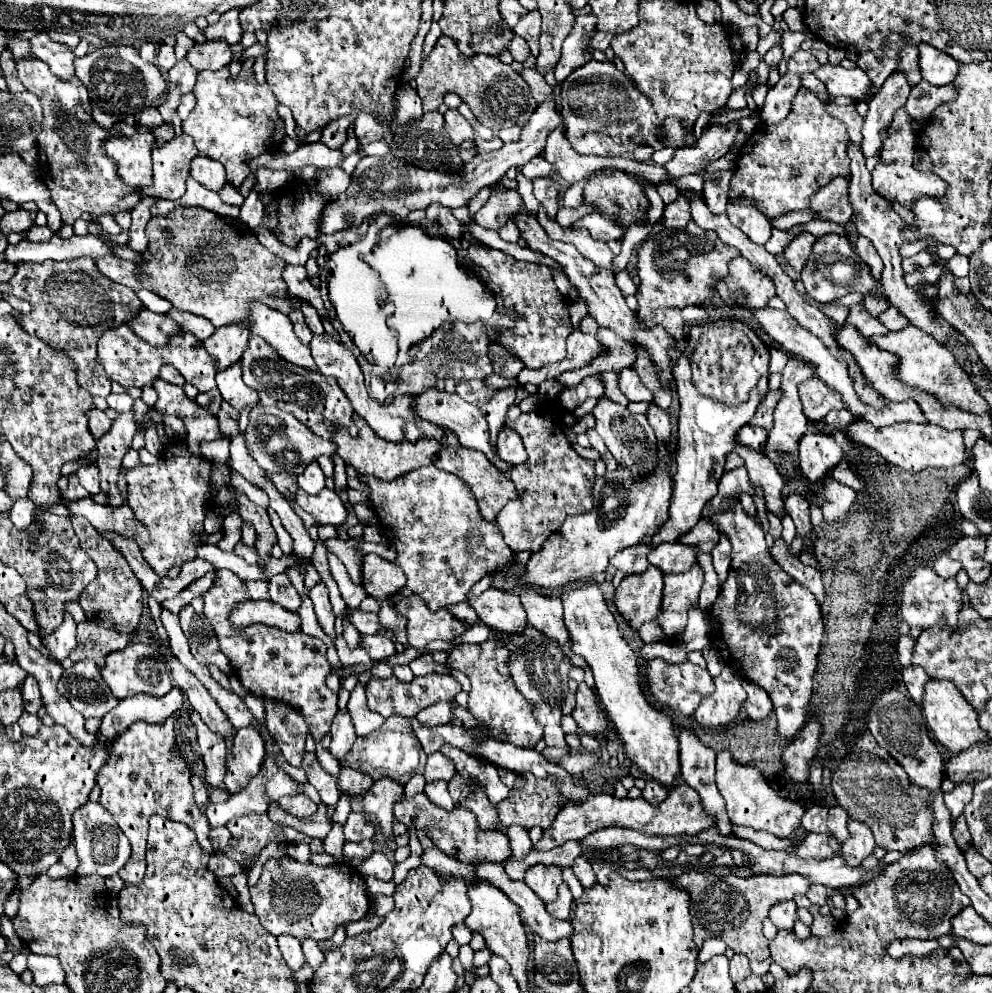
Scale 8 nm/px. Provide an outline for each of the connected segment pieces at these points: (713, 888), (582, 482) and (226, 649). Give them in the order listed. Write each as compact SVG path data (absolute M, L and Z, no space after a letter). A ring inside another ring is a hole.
M685 872L673 878L675 886L683 886L691 894L691 920L695 928L695 944L701 948L707 938L721 938L733 952L745 954L749 960L763 962L769 958L769 944L763 936L761 922L769 916L773 904L793 900L797 894L807 894L811 882L799 874L767 876L757 874L749 878L715 876L707 872Z
M587 376L581 384L573 388L563 388L543 410L521 414L515 422L507 420L505 424L519 432L527 452L527 462L511 470L511 480L519 492L519 500L505 504L503 512L497 516L497 526L505 536L505 544L515 552L521 550L539 550L543 540L563 524L567 516L589 512L593 508L593 484L595 484L595 462L582 458L567 442L563 426L555 420L559 412L573 412L587 398L601 398L603 384L599 376Z
M217 570L217 576L219 586L215 584L215 588L203 596L205 616L211 622L219 648L229 658L235 676L249 694L293 706L305 718L313 740L321 742L337 714L337 694L325 684L325 678L331 674L331 666L325 658L325 644L303 632L285 632L267 624L251 624L243 630L233 630L227 620L227 612L231 610L231 604L243 602L249 596L245 594L241 578L237 578L231 570Z

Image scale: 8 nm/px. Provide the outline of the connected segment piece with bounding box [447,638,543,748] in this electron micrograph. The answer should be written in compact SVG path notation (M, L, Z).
M489 638L481 644L459 644L451 654L447 664L455 670L461 670L471 680L469 690L469 710L475 718L481 718L489 724L485 728L491 736L497 740L509 740L515 746L531 748L537 740L541 740L543 728L535 722L531 716L531 704L517 692L507 668L507 650L501 648L501 644L495 638Z

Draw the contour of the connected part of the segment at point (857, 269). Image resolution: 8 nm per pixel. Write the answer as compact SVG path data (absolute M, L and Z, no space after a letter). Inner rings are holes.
M825 234L815 240L811 256L809 256L805 268L801 270L801 280L803 280L809 296L817 302L833 302L845 294L851 294L851 292L859 292L863 296L871 294L871 296L885 298L881 280L871 278L869 266L855 254L849 240L839 234Z

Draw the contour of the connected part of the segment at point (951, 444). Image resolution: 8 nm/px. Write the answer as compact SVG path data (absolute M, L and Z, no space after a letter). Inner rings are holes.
M811 420L811 426L819 432L829 434L829 436L841 432L849 442L865 444L871 450L879 452L887 462L897 464L909 472L919 472L923 468L951 468L951 466L957 466L967 460L961 432L947 432L947 430L943 430L935 424L929 424L929 422L925 422L925 424L899 422L899 424L877 428L867 420L853 420L849 426L839 428L839 426L827 426L819 420Z

